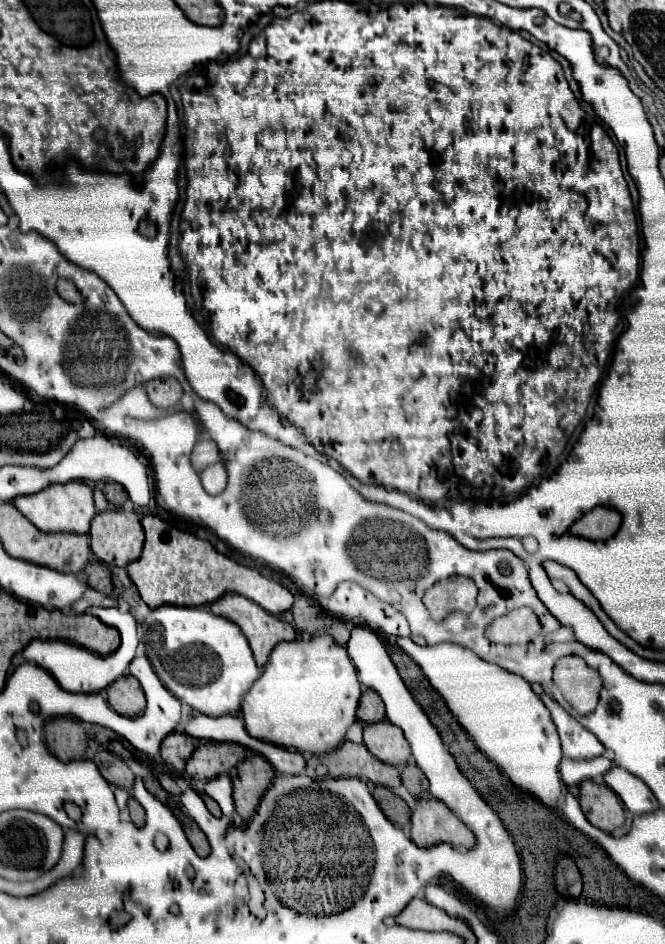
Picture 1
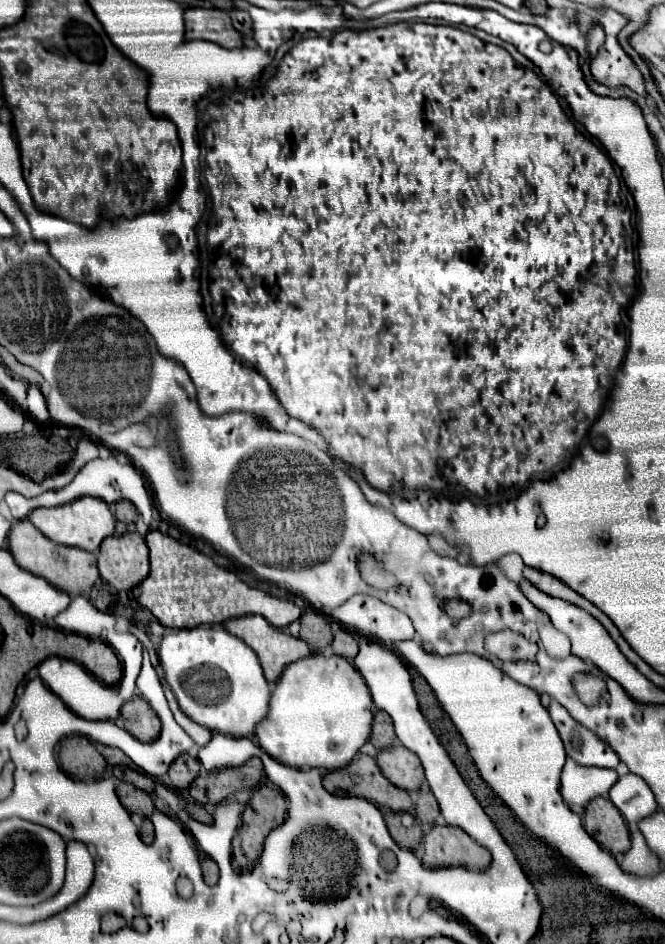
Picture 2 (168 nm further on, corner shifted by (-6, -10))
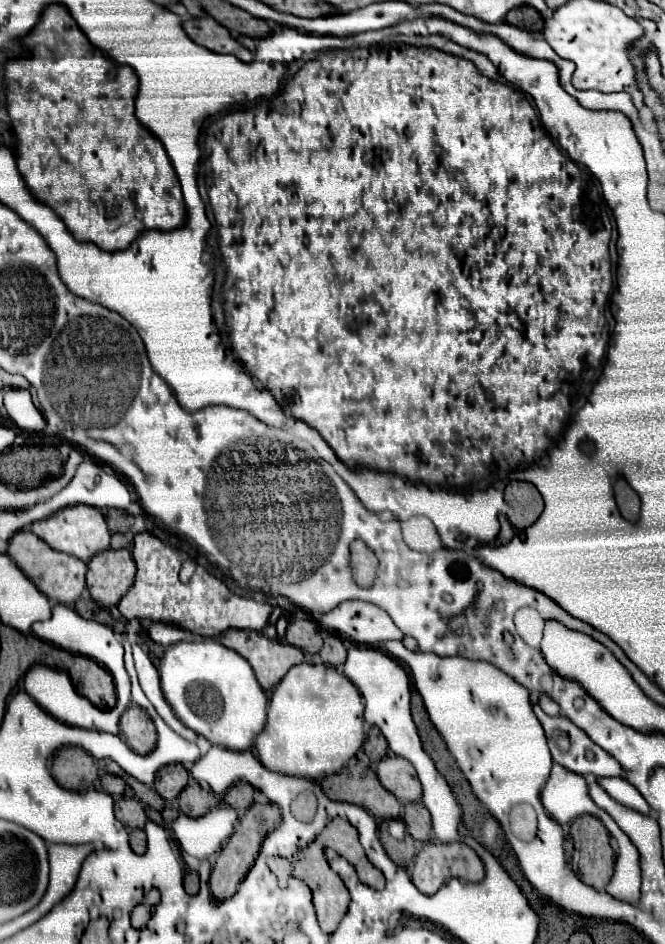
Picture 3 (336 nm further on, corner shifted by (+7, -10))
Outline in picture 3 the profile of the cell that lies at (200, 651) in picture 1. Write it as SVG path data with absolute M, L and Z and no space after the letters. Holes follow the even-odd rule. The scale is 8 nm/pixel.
M204 638L202 642L178 642L166 648L158 672L168 704L188 728L204 736L208 742L228 750L244 752L254 746L254 738L266 724L268 698L258 682L254 682L254 670L250 670L246 660L238 658L234 650L226 650L226 646L214 638ZM210 698L222 698L222 708L214 710L214 704L208 704Z

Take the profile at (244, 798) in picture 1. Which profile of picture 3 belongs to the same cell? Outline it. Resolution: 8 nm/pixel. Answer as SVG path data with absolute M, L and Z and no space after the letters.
M256 802L248 808L248 812L240 820L240 826L234 828L234 834L222 846L218 860L216 860L216 866L212 868L210 894L214 896L214 900L222 902L222 900L228 900L234 896L234 892L238 890L238 884L244 880L244 876L248 874L248 870L252 868L252 864L258 856L262 840L280 824L280 820L282 820L282 814L280 814L280 808L276 804L258 804Z

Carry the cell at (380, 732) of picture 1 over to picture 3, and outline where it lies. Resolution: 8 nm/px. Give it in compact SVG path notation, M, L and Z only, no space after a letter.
M388 754L376 768L378 780L382 782L382 786L392 792L402 804L410 804L410 802L420 802L422 798L422 786L420 780L416 776L414 766L396 756L396 754Z

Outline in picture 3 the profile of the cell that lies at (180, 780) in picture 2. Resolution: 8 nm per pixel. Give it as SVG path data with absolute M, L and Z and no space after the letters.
M168 764L158 770L154 788L164 798L164 802L172 802L186 788L188 780L190 780L190 774L182 764Z

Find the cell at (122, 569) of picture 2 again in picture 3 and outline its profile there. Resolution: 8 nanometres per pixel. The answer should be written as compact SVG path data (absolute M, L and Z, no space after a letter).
M126 548L100 552L88 564L88 592L100 606L112 608L134 584L134 574L136 564Z

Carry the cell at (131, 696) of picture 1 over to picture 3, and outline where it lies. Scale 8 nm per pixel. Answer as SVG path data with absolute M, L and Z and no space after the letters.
M132 704L120 718L120 732L136 754L148 754L156 746L156 728L140 706Z

